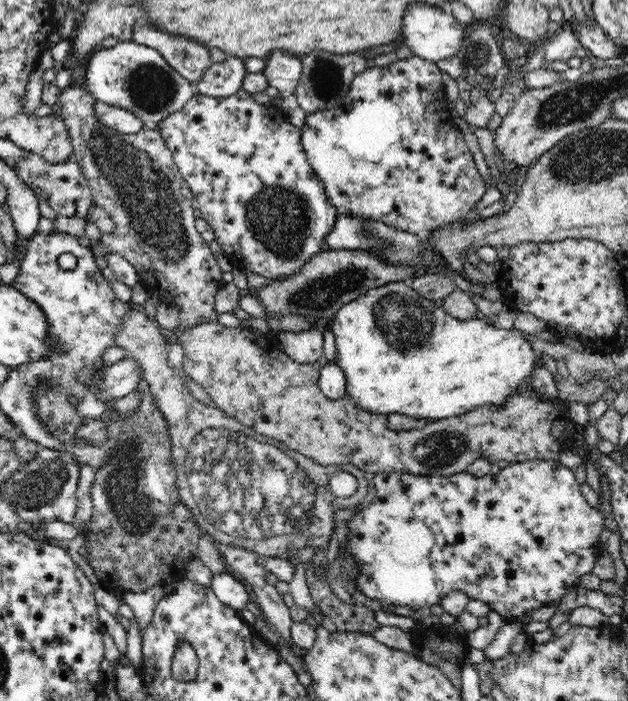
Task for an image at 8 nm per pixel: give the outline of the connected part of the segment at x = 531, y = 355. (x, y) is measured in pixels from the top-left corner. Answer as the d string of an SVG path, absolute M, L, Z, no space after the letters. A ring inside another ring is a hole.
M400 281L381 285L379 288L372 288L366 294L355 298L340 306L331 319L329 328L335 336L335 347L338 353L334 363L340 365L344 375L346 375L346 392L356 400L356 407L364 409L370 413L392 414L400 413L409 419L422 420L440 420L448 419L454 416L461 416L472 408L482 408L482 406L502 406L506 402L506 398L514 392L524 392L526 384L532 382L535 376L536 366L545 366L546 360L542 353L536 353L532 348L532 343L528 341L528 337L515 327L504 329L490 325L482 319L460 320L450 316L440 305L432 300L422 297L415 292L410 283Z

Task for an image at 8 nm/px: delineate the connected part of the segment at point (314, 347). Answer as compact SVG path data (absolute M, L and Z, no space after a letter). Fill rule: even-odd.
M315 326L297 333L282 330L278 338L286 354L296 362L317 364L324 356L324 333Z

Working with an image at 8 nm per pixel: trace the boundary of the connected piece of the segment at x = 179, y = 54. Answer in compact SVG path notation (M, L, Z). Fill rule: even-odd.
M153 26L132 28L132 41L160 52L168 64L194 86L210 68L210 50L183 36L166 36Z

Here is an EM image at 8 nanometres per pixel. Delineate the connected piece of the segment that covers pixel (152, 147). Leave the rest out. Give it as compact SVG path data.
M74 80L62 90L56 102L73 146L76 164L79 164L82 175L92 190L94 205L106 210L116 228L116 234L106 233L112 240L106 240L104 236L102 244L87 239L84 239L84 243L95 258L112 251L131 262L148 293L156 294L162 303L175 306L180 311L179 321L175 326L176 332L178 329L187 329L205 321L217 322L219 314L214 311L214 300L216 293L225 285L223 271L208 245L209 241L204 240L196 230L194 195L178 171L172 152L157 128L143 128L140 132L130 135L104 126L99 118L96 118L93 107L95 102L87 87L76 85Z

